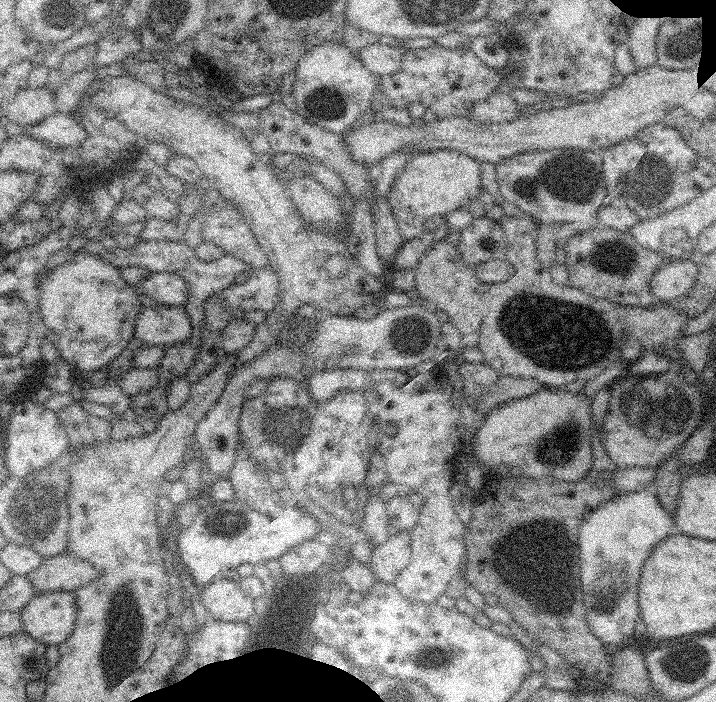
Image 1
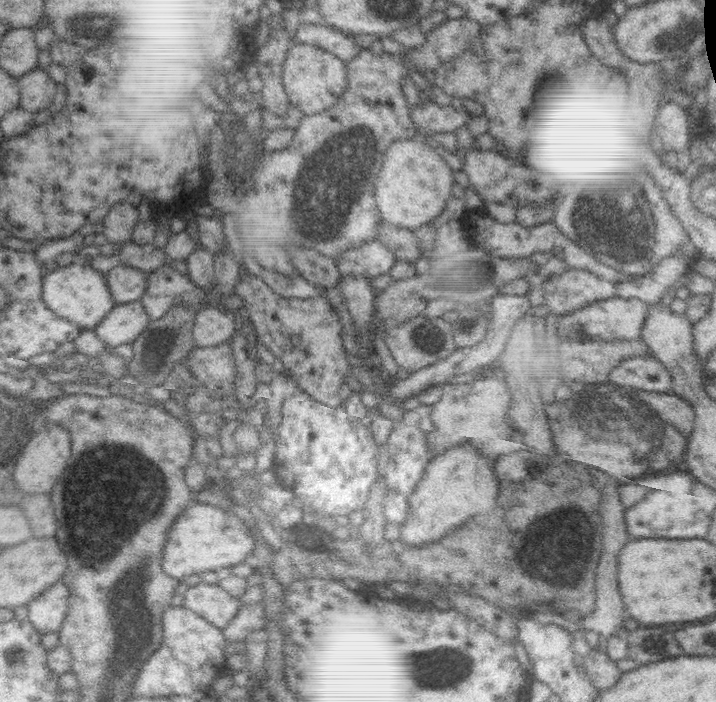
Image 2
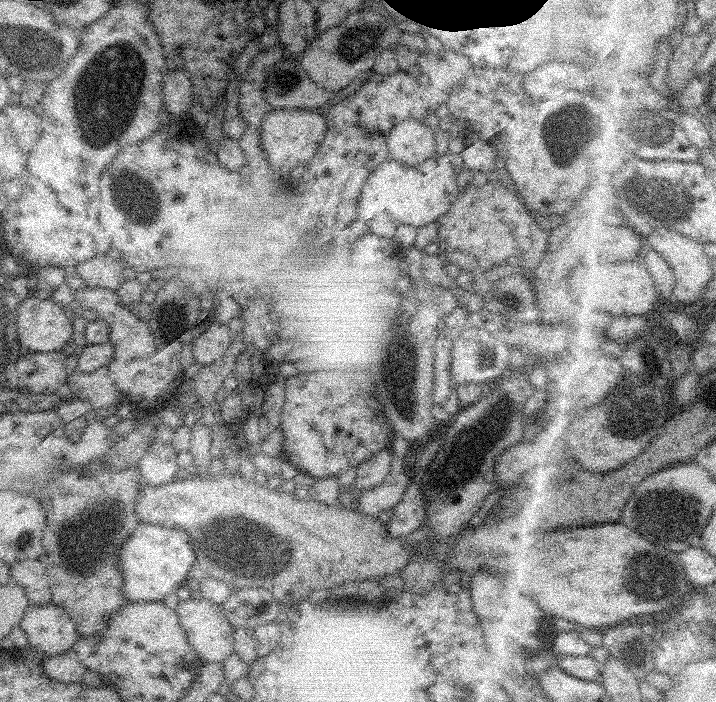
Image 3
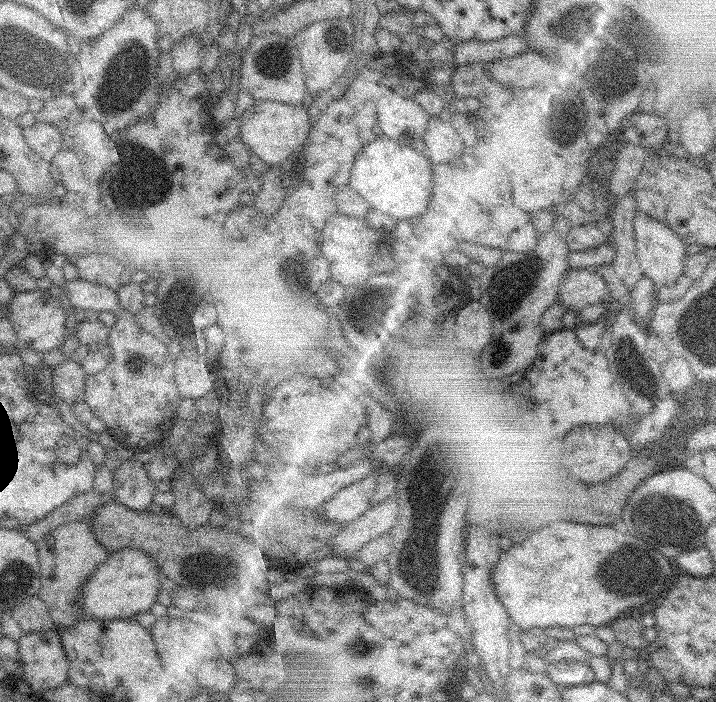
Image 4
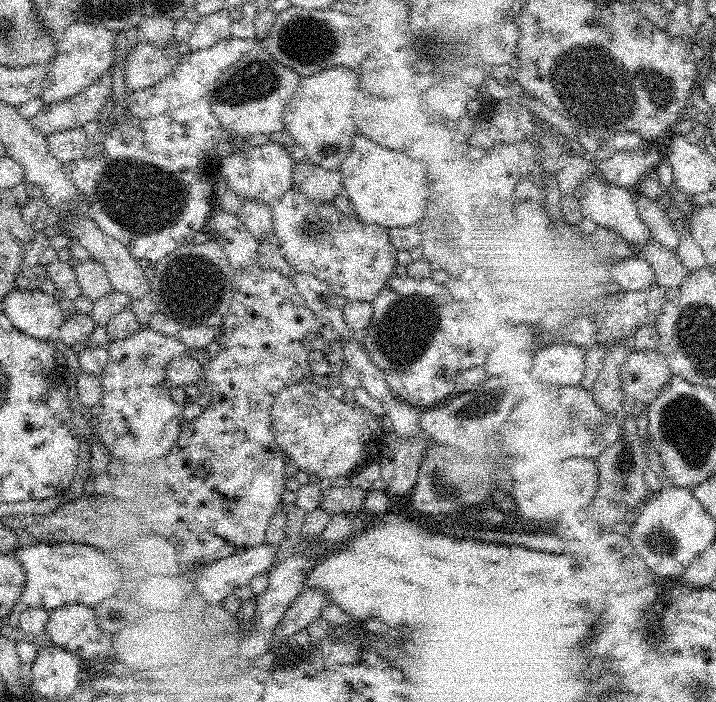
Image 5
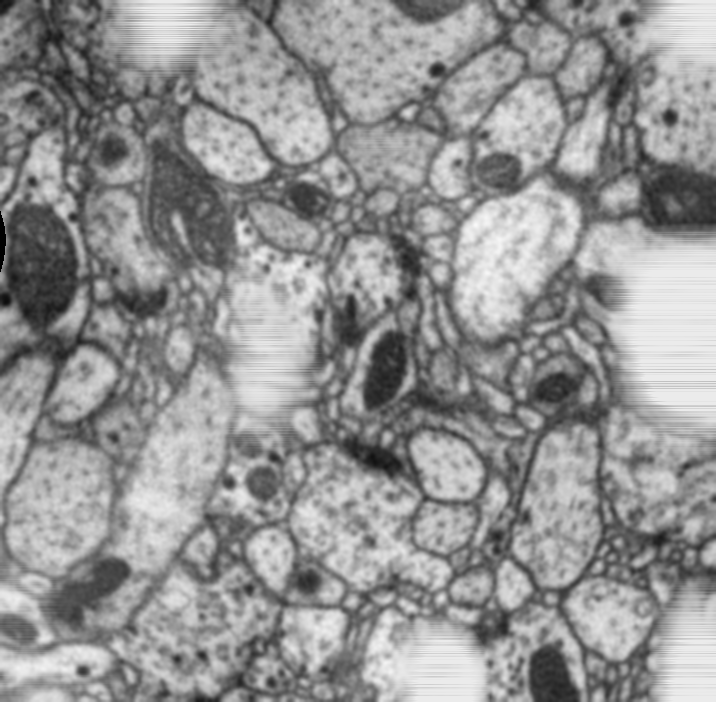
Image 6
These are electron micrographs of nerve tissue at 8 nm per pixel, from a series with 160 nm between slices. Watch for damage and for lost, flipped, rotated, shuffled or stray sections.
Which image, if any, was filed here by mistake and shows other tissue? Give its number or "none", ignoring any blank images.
6

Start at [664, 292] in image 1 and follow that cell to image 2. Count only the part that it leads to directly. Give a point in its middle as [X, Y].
[616, 320]

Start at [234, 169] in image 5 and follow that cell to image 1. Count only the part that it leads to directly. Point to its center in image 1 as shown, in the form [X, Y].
[332, 90]

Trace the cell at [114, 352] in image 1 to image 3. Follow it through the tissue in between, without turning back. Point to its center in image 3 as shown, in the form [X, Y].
[43, 329]

